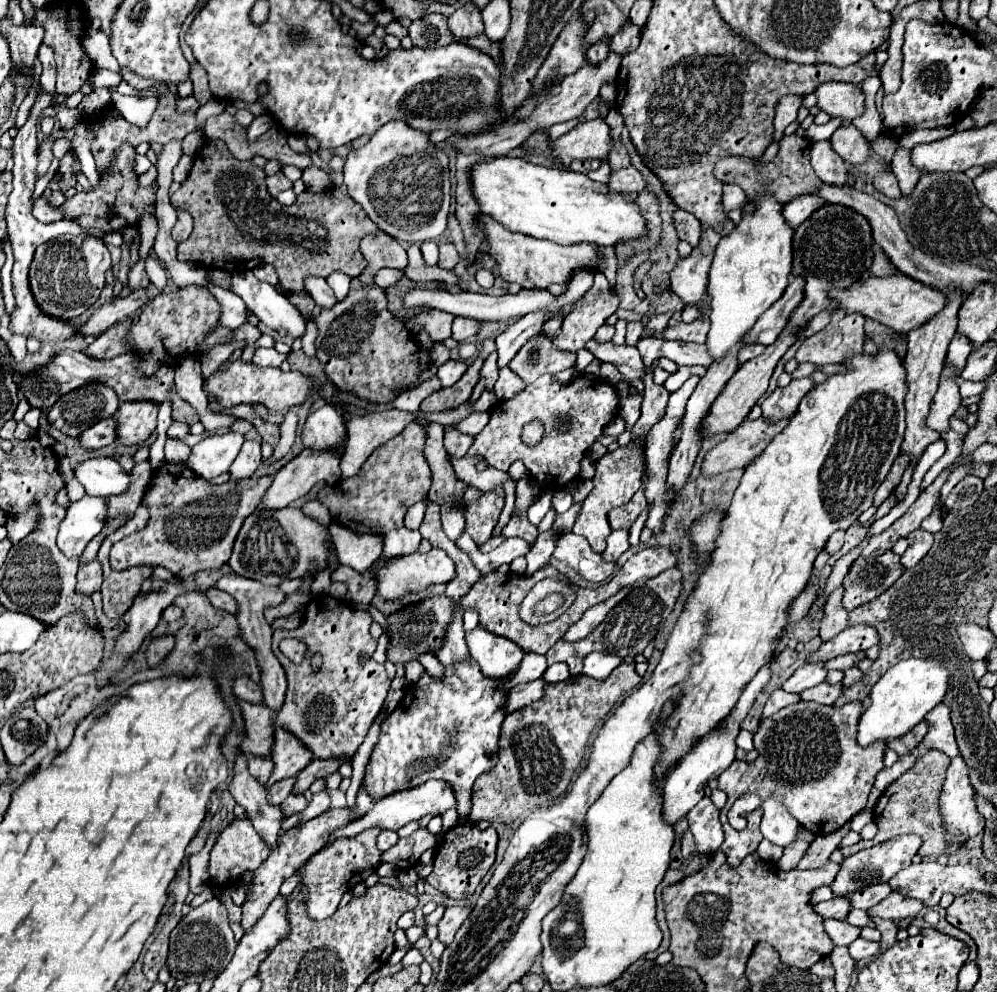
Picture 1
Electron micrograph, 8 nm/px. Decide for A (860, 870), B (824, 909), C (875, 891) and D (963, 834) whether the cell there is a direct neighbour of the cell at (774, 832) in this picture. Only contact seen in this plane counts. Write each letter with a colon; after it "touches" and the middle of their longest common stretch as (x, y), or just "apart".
A: apart
B: apart
C: apart
D: apart

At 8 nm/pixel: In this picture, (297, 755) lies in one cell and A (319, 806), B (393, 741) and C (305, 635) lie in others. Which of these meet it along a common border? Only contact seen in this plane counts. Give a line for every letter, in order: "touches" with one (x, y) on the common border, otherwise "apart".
A: apart
B: apart
C: touches (297, 739)

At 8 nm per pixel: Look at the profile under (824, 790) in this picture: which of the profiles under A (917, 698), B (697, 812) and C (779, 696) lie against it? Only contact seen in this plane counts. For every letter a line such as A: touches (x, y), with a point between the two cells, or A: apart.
A: touches (857, 733)
B: touches (721, 828)
C: touches (781, 708)

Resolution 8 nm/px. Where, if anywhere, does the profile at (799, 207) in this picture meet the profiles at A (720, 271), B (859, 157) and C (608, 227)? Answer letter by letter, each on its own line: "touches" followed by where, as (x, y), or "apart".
A: touches (785, 219)
B: apart
C: apart

